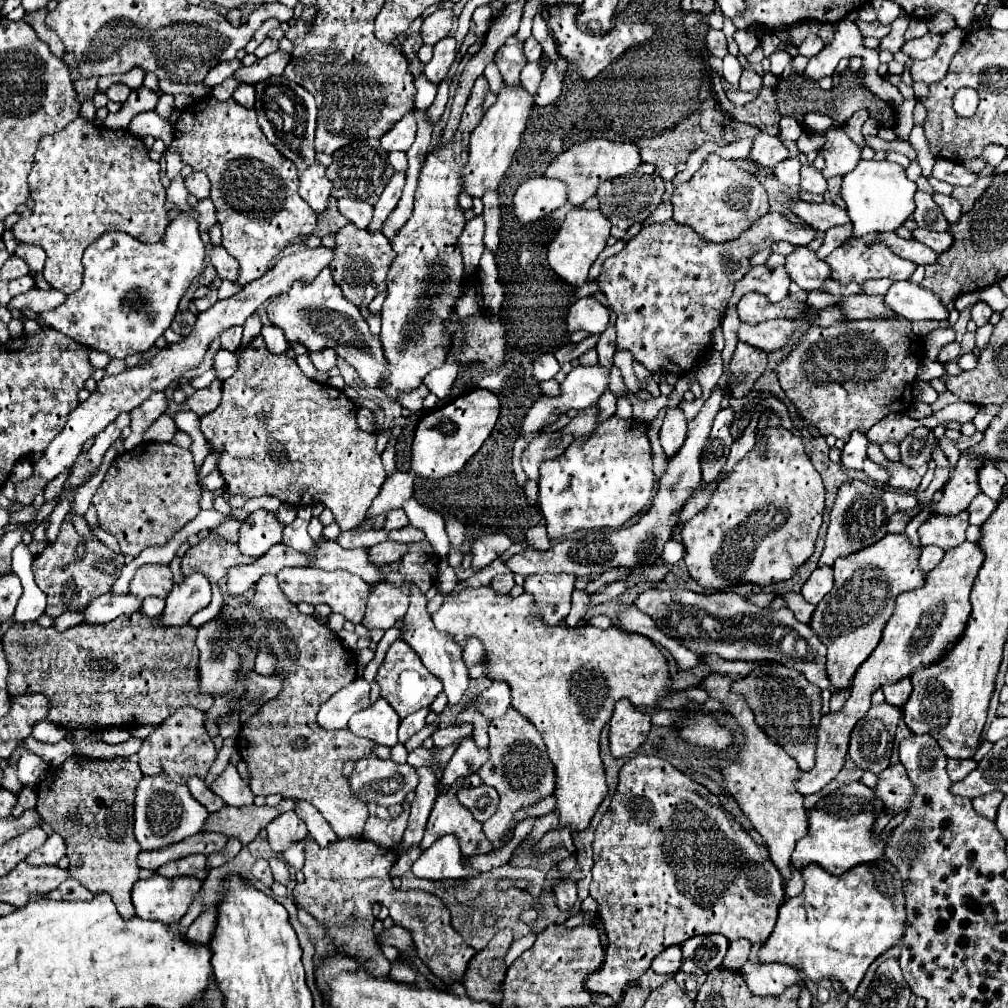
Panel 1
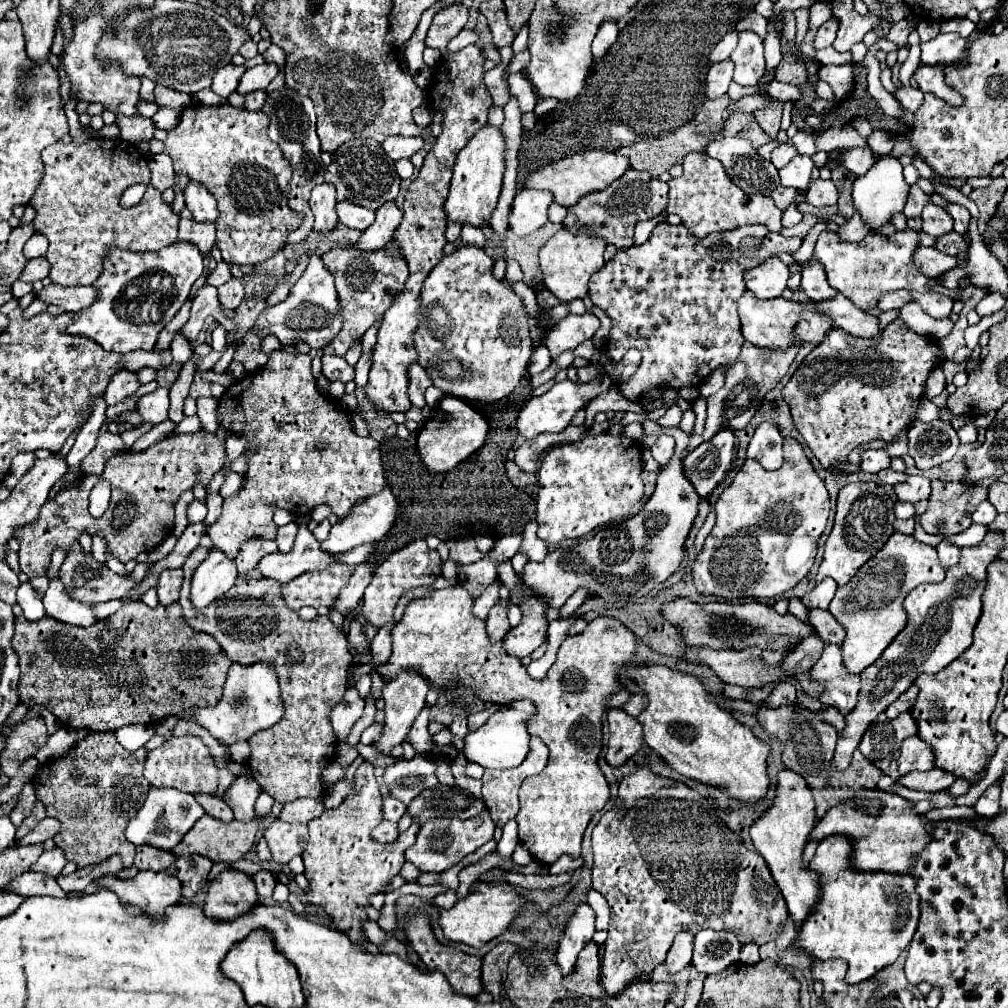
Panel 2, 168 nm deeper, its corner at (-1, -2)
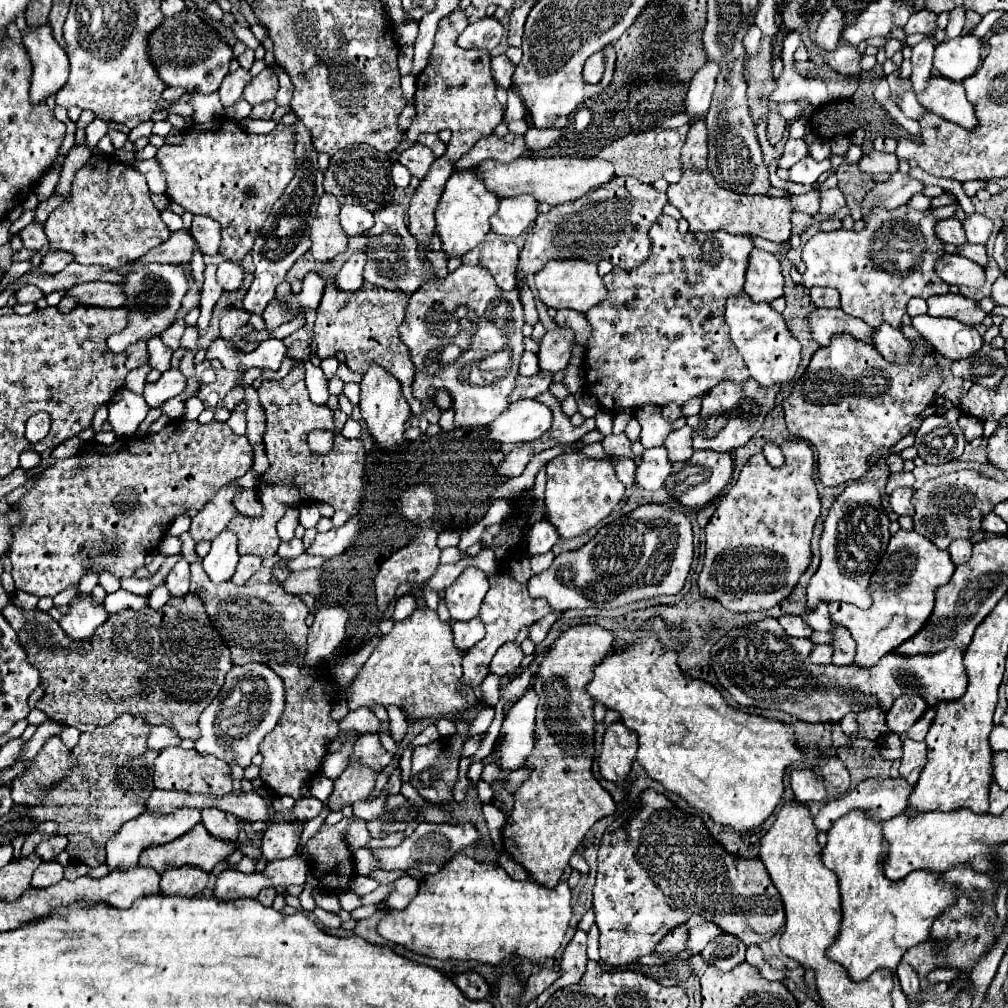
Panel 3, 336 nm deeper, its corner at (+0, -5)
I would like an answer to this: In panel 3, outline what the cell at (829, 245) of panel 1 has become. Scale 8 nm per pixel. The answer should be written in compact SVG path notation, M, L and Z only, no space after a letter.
M892 174L892 178L888 182L880 182L876 184L864 198L862 202L862 214L870 212L876 206L884 206L886 208L898 208L902 204L906 204L914 194L924 190L924 182L916 180L910 174Z

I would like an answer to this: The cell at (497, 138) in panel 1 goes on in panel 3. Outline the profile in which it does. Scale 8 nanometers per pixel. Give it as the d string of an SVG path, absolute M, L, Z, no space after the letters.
M456 170L444 188L444 194L436 206L434 218L436 218L436 234L442 242L442 252L446 254L446 258L456 258L456 256L464 256L466 252L470 252L474 246L478 246L484 236L490 232L490 216L494 214L494 210L498 208L498 198L496 194L492 196L484 182L476 176L476 172L470 170Z

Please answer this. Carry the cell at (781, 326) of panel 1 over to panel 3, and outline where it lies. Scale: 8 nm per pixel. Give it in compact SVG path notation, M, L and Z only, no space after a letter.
M816 308L814 312L810 312L808 320L810 320L812 336L820 346L828 346L830 338L836 334L850 334L864 344L874 342L874 336L870 336L874 334L874 330L866 326L862 320L848 316L840 308Z

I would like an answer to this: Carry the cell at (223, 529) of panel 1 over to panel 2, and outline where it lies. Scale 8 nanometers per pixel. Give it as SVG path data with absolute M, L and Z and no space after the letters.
M285 351L271 353L265 367L247 373L223 393L217 407L217 425L225 427L233 435L245 437L247 443L255 443L255 449L247 447L243 453L247 459L243 487L231 497L223 499L221 517L207 529L213 547L223 549L227 557L235 559L245 539L275 539L277 525L273 523L273 509L269 509L273 505L287 509L293 515L309 515L317 505L325 503L339 519L343 519L359 499L367 499L385 487L379 441L357 435L351 425L349 409L339 403L339 399L319 391L317 381L311 375L311 355L289 355Z

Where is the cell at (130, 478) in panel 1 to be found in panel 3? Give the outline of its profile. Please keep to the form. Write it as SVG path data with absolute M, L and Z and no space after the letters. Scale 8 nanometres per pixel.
M176 418L158 434L126 436L110 446L95 442L86 447L98 448L56 460L52 466L38 472L34 476L34 486L16 503L24 515L21 525L12 534L8 549L12 562L10 574L16 590L54 598L58 592L76 586L86 572L110 572L116 578L134 576L134 572L144 566L146 554L156 550L178 514L190 508L204 508L206 500L210 500L220 486L242 478L252 468L254 460L248 438L232 434L230 428L218 420L202 426L198 420Z

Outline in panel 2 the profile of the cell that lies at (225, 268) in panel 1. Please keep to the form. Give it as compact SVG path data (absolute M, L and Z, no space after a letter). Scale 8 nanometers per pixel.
M231 277L231 281L223 283L217 289L219 289L219 301L227 309L237 309L239 303L241 303L241 299L243 299L243 295L245 295L245 287L243 287L243 283L241 283L239 277Z

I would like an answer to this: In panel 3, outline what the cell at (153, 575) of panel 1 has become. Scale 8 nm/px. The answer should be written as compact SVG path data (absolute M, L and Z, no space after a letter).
M180 558L176 566L170 570L166 586L170 588L172 596L184 596L190 592L190 564L184 558Z

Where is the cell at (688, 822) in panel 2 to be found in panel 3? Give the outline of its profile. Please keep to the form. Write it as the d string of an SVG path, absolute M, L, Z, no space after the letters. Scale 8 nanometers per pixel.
M644 790L644 808L638 816L618 818L602 836L598 852L598 878L594 886L594 912L600 930L600 958L606 966L628 966L654 952L656 944L690 916L706 916L740 938L746 946L770 940L784 926L780 892L760 860L742 860L720 848L700 818L686 816L654 790Z

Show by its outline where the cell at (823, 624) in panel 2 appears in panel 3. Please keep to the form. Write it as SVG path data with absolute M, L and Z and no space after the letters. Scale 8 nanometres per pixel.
M838 626L834 630L834 656L832 656L832 664L854 664L854 656L856 656L856 642L850 636L850 632L844 626Z

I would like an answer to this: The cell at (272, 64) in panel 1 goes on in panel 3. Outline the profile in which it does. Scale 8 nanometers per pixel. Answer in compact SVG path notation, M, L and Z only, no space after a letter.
M266 68L256 78L252 78L252 82L244 88L244 100L254 106L274 100L276 92L278 92L278 76L272 68Z

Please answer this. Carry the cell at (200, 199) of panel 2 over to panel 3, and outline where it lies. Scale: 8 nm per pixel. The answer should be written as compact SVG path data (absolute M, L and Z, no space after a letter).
M194 216L190 234L196 240L202 254L210 254L210 256L218 254L220 224L216 220L210 220L208 216Z

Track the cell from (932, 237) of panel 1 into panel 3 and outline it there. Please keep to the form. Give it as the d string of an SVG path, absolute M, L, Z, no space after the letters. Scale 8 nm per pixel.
M964 244L960 246L960 256L970 258L972 262L980 264L980 266L988 266L988 256L986 256L986 248L978 246L978 244Z

